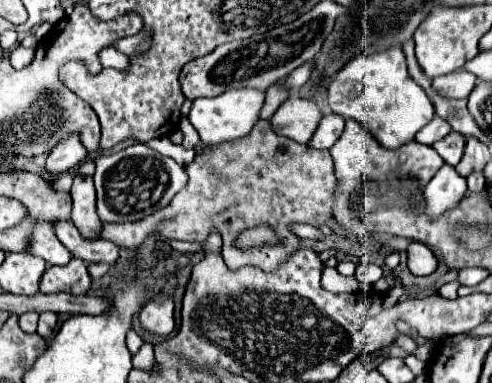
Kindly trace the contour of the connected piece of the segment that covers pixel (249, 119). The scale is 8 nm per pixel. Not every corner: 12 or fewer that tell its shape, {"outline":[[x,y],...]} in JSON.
{"outline":[[263,90],[193,100],[187,118],[207,146],[245,136]]}

